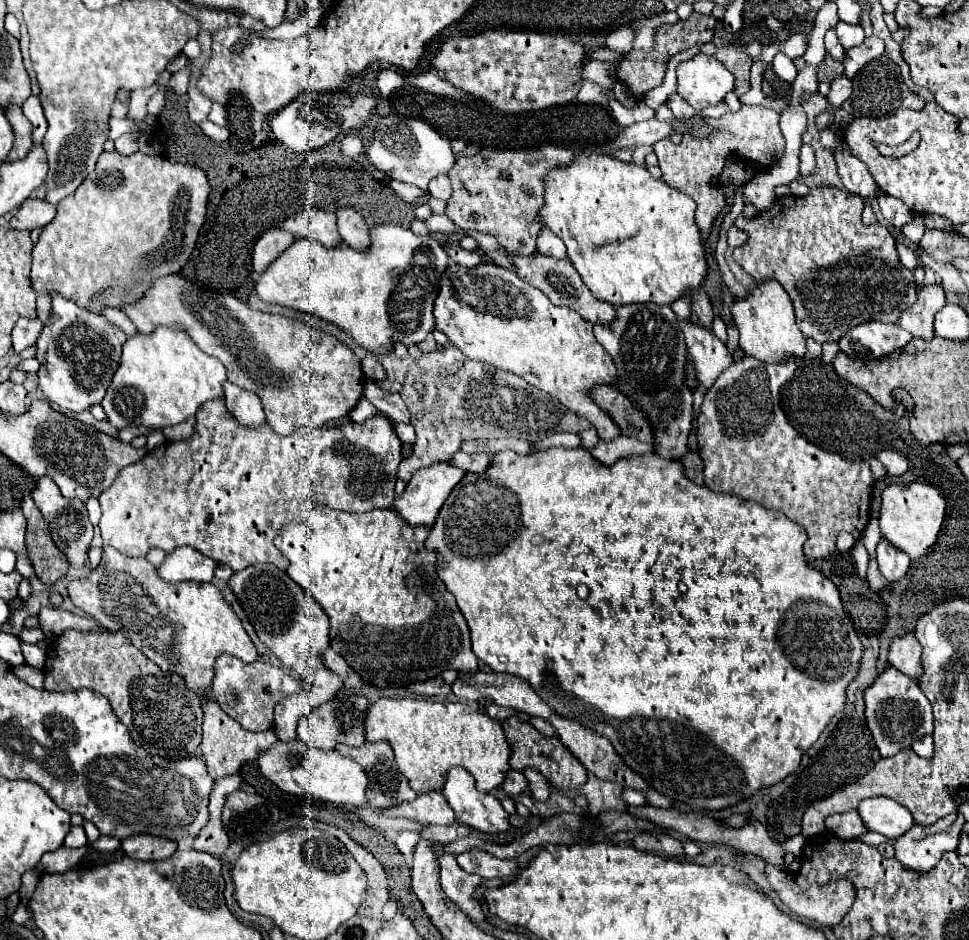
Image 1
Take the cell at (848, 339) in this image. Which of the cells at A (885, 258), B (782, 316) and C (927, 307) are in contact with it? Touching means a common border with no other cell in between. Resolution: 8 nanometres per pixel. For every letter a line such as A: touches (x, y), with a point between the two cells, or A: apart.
A: touches (867, 322)
B: apart
C: touches (906, 330)

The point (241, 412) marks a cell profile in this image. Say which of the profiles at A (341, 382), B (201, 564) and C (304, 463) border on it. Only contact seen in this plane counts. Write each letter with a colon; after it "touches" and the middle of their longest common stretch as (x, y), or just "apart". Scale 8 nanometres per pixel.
A: touches (250, 392)
B: apart
C: touches (235, 419)

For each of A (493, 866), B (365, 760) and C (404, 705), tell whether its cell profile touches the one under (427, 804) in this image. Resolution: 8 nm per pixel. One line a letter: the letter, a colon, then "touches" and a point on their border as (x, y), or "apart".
A: apart
B: touches (400, 804)
C: touches (430, 791)

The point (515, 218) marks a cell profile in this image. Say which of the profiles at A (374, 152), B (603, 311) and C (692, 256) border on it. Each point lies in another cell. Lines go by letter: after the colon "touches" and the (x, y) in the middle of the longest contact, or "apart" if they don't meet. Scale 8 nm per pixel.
A: touches (452, 165)
B: touches (522, 255)
C: touches (545, 186)

